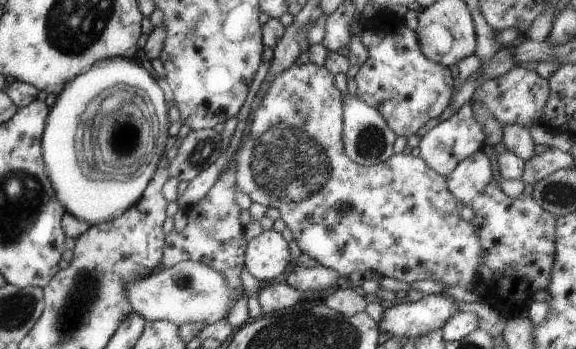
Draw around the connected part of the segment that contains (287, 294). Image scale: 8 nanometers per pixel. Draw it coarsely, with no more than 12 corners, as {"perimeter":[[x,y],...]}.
{"perimeter":[[270,281],[258,293],[266,315],[307,296],[286,281]]}

